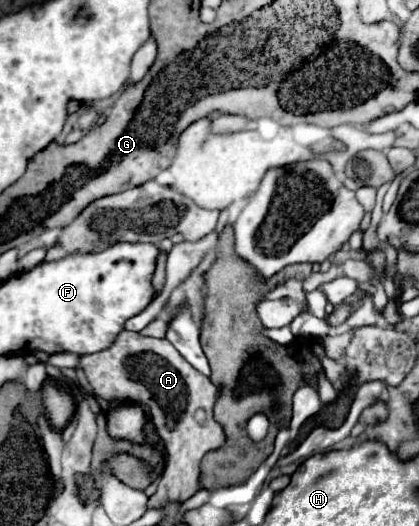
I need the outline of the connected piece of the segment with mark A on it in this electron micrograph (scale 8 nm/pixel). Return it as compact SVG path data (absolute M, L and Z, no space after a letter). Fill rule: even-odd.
M121 330L109 348L85 354L79 366L85 370L95 396L145 406L151 416L151 432L165 442L169 458L165 458L165 472L159 478L157 494L149 498L149 508L191 498L201 488L201 458L227 442L223 426L213 418L213 406L221 388L195 370L167 338L149 338L131 330ZM197 410L207 412L205 426L195 420Z

